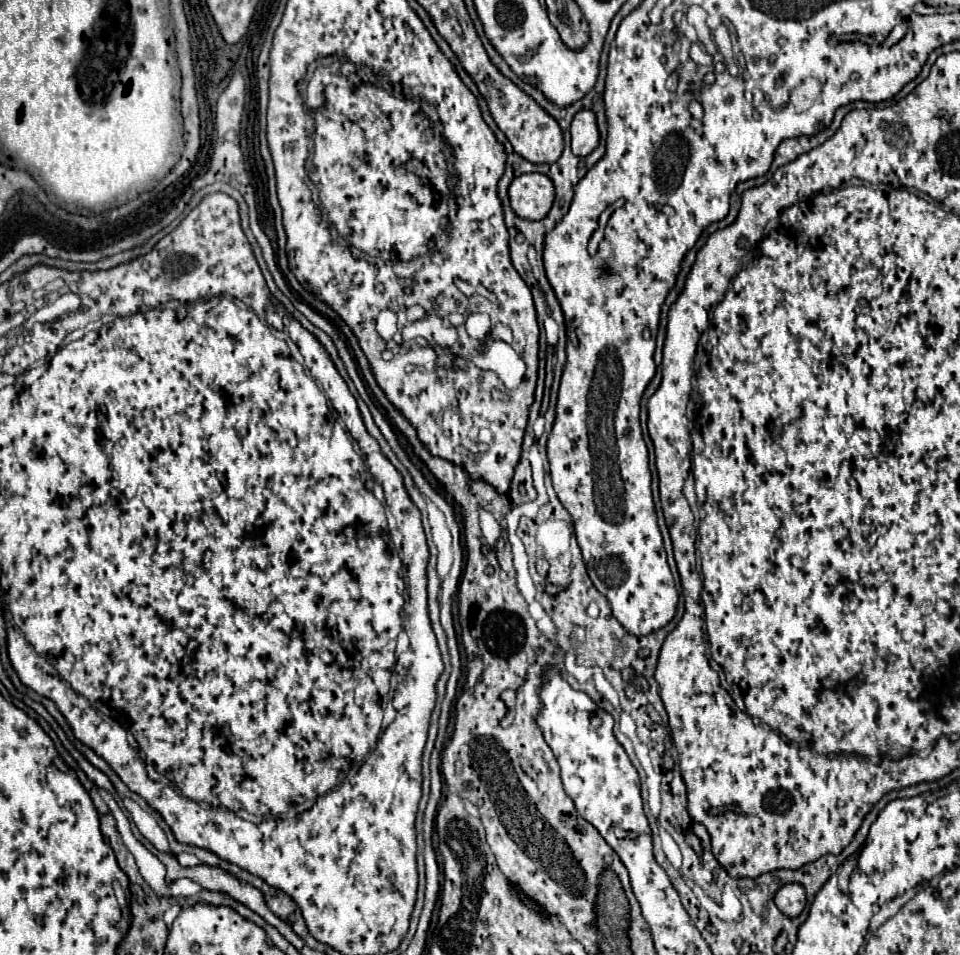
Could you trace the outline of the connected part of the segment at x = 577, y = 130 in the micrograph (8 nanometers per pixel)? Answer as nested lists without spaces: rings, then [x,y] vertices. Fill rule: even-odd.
[[[581,109],[575,113],[571,123],[571,147],[577,157],[589,155],[599,145],[597,117],[591,109]]]

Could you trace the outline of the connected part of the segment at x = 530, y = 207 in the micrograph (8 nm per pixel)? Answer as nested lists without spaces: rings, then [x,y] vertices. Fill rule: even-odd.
[[[543,173],[519,175],[509,187],[509,199],[513,211],[521,219],[543,219],[555,201],[553,181]]]

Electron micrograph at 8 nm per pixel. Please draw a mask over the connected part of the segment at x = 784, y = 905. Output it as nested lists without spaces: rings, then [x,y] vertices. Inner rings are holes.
[[[787,883],[775,893],[775,905],[787,917],[797,917],[805,907],[805,889],[797,883]]]

